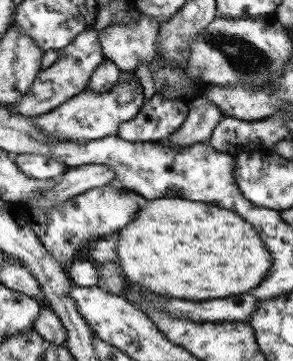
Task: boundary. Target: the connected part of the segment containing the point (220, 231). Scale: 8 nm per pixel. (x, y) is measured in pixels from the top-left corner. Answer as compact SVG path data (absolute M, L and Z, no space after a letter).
M183 198L149 200L147 206L139 210L137 222L129 222L113 238L117 243L120 269L127 280L147 286L149 290L157 294L161 292L169 298L199 302L207 298L227 298L231 294L243 294L253 290L271 268L271 254L263 246L259 232L233 210L223 210L205 202Z

